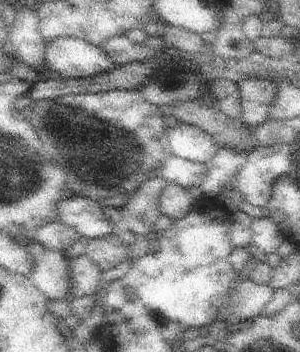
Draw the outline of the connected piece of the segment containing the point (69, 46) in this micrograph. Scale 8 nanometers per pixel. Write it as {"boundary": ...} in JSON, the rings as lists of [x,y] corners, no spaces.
{"boundary":[[[64,37],[45,43],[45,64],[64,78],[90,78],[113,71],[118,63],[101,46]]]}

